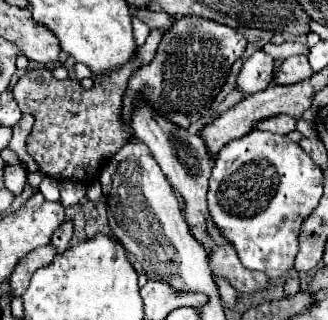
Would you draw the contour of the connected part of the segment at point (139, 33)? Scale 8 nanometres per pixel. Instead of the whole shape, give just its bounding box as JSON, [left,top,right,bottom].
[134,18,150,46]

